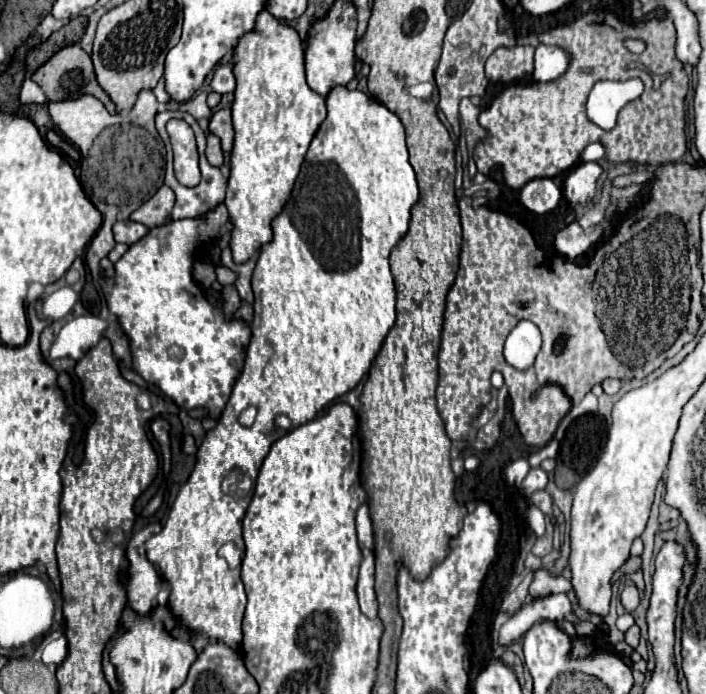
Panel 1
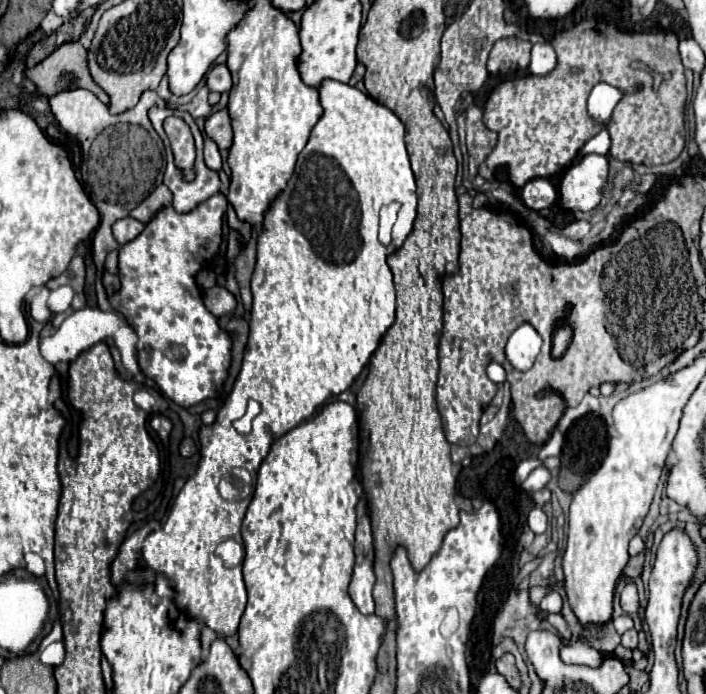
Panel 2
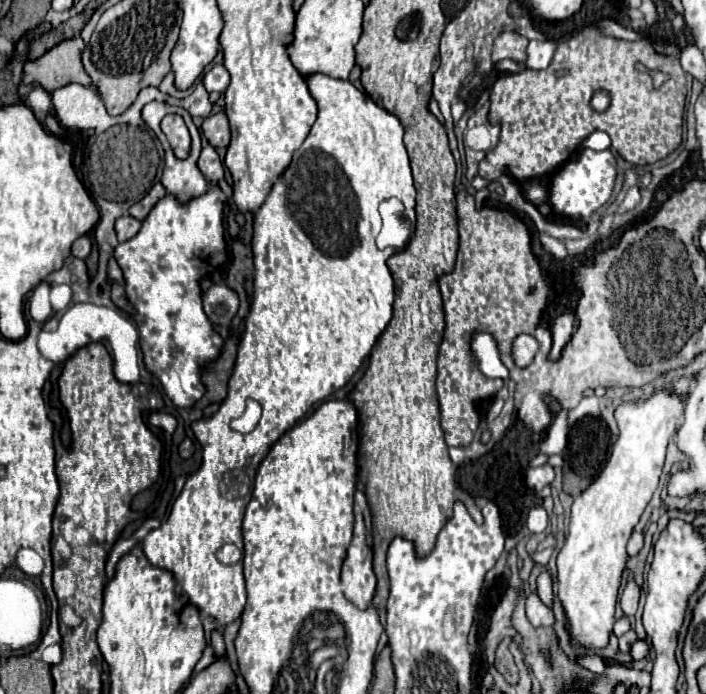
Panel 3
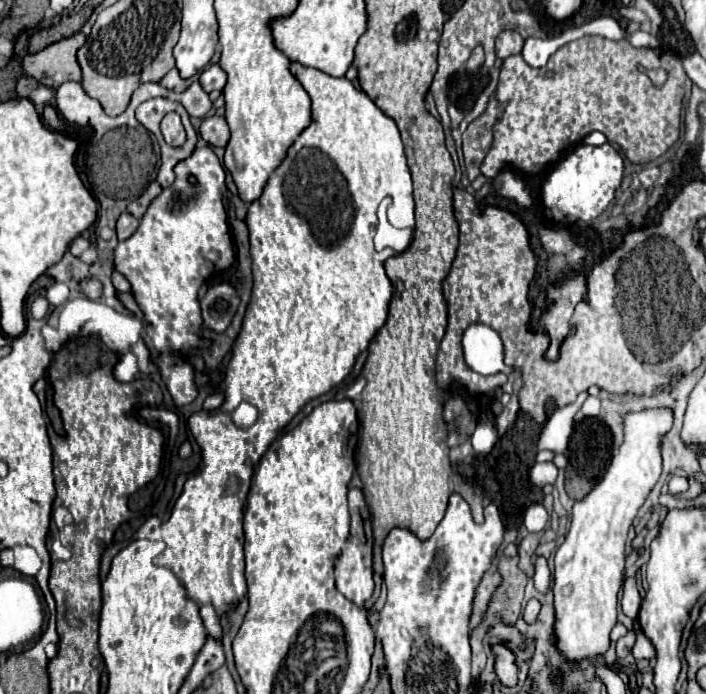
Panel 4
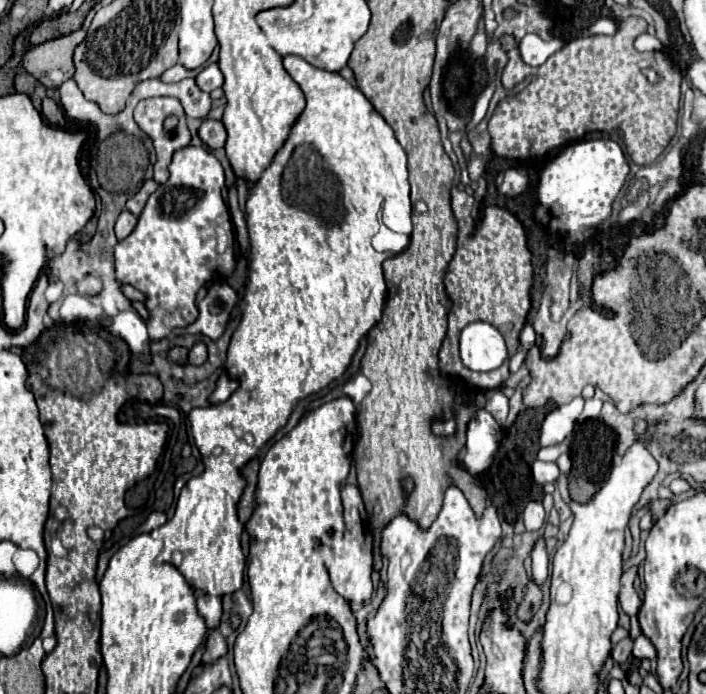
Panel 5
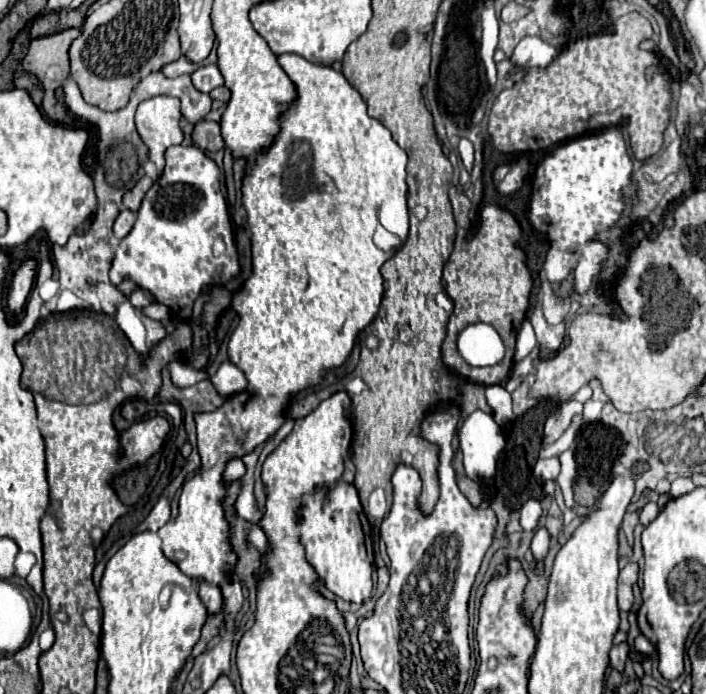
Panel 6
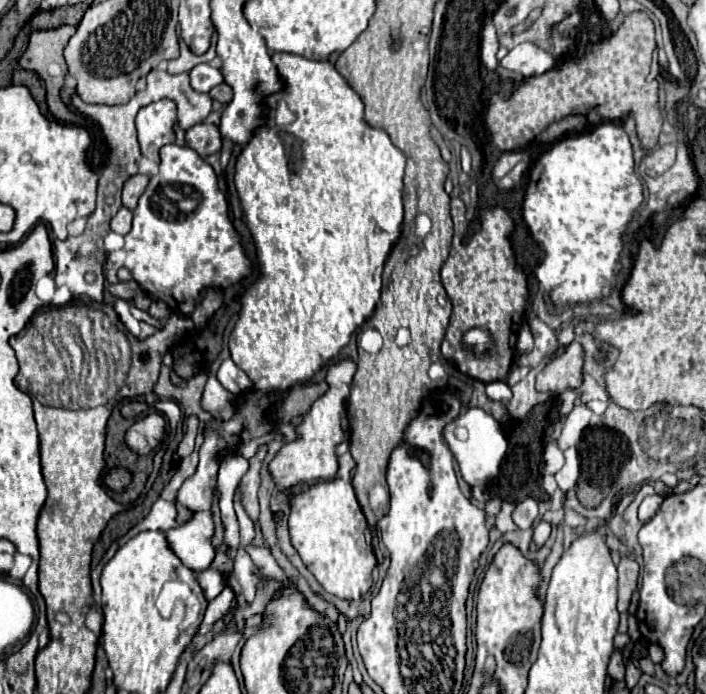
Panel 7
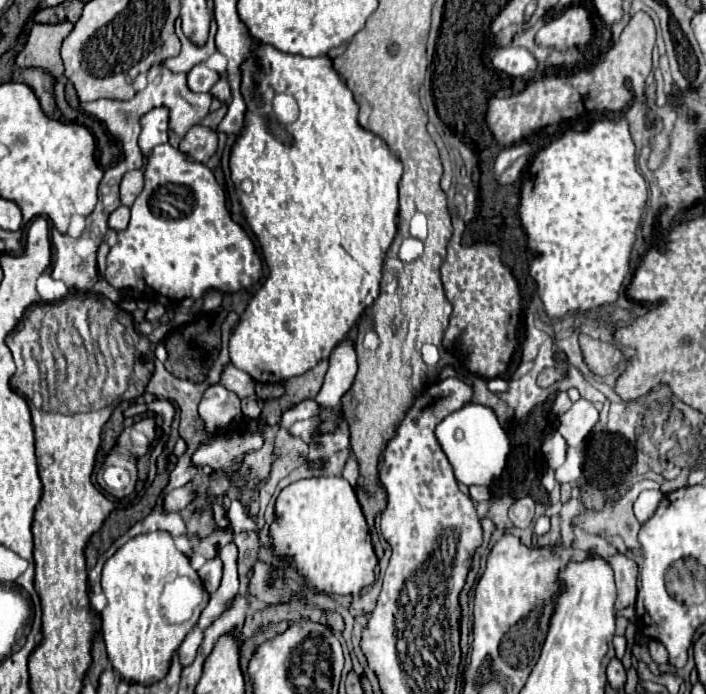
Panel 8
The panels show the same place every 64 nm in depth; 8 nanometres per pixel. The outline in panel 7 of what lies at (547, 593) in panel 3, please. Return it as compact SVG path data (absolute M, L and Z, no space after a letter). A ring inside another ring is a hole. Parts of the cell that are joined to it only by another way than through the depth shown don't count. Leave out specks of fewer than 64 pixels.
M548 522L536 524L536 526L534 526L534 538L532 538L534 544L536 544L538 548L542 548L548 538L550 538L550 524L548 524Z

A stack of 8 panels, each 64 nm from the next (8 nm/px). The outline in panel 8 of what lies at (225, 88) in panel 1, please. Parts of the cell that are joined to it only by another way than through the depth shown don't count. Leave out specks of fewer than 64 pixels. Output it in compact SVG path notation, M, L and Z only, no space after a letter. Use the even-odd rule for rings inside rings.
M198 64L188 72L188 86L192 92L210 92L210 88L220 80L216 70L210 70L206 64Z

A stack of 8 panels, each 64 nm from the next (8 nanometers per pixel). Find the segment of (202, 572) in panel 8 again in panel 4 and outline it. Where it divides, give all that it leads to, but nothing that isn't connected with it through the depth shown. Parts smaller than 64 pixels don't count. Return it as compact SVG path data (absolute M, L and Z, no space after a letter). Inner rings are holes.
M202 606L200 608L200 616L204 620L204 626L208 630L208 634L214 638L214 640L222 640L222 628L220 628L220 622L218 622L218 614L212 606Z

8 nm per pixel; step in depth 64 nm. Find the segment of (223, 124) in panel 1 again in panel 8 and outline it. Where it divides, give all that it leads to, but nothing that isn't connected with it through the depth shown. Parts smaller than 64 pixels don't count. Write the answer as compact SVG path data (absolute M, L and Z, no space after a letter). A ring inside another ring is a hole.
M194 126L182 138L180 150L196 162L208 162L208 158L218 150L218 134L208 126Z

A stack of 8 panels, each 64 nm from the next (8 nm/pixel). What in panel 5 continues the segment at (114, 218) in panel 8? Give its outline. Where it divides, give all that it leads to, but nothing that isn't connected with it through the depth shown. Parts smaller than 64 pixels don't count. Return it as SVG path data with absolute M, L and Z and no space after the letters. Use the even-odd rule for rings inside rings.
M124 210L120 216L118 216L118 222L116 222L116 238L118 240L124 240L132 230L134 226L138 224L138 218L134 214L130 214L128 210Z

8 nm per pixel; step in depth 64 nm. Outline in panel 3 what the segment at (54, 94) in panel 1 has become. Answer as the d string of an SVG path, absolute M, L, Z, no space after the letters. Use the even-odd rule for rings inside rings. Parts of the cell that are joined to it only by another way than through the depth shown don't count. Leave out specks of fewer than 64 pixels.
M82 38L64 40L52 50L48 50L42 58L26 62L24 74L36 76L36 82L46 92L54 92L56 88L74 82L82 86L92 86L92 80L82 66L82 50L84 50Z

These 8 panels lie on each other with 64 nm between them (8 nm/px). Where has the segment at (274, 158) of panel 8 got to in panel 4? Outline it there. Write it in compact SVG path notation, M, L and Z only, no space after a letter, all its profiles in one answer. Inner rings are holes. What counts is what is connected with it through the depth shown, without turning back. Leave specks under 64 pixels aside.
M292 62L292 72L310 94L312 124L288 150L286 160L274 170L262 198L248 208L246 224L250 230L254 288L226 368L226 398L218 410L202 410L190 416L188 426L202 448L204 468L198 476L186 480L168 521L148 536L166 544L164 552L154 558L154 564L170 568L184 584L188 596L198 606L214 606L218 616L236 610L236 604L246 596L243 516L248 482L240 486L238 494L224 496L226 480L232 474L240 480L250 480L254 466L276 436L310 400L330 392L352 372L358 354L368 348L370 340L386 322L392 282L386 276L384 262L394 252L376 252L372 244L378 232L377 210L382 198L392 196L387 210L392 226L412 228L412 238L415 228L413 182L396 122L346 78L334 78L296 62ZM242 400L252 402L260 412L256 424L248 430L236 428L232 422L232 412Z

